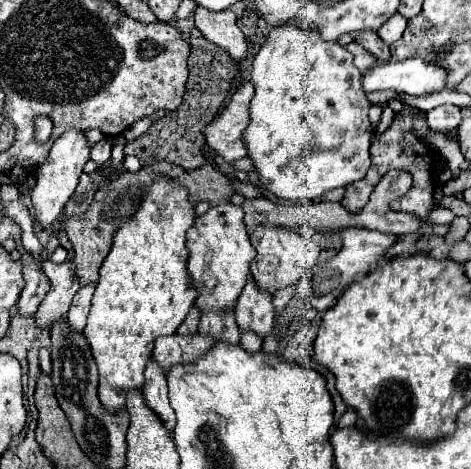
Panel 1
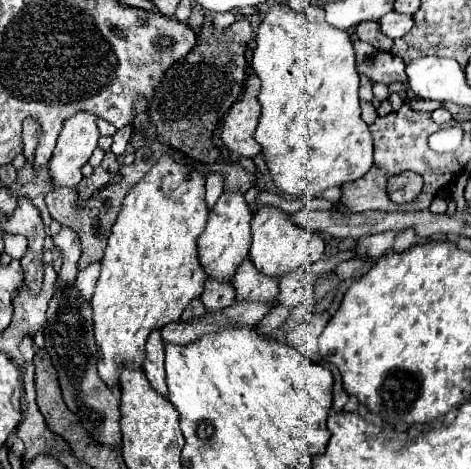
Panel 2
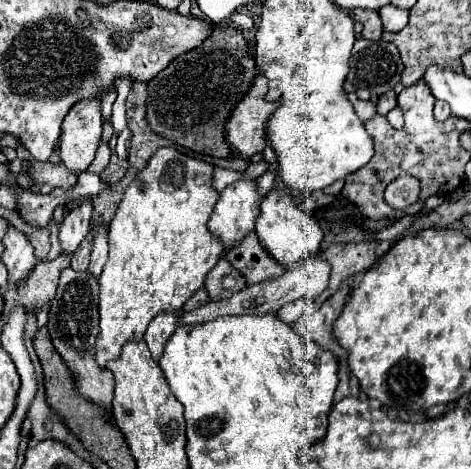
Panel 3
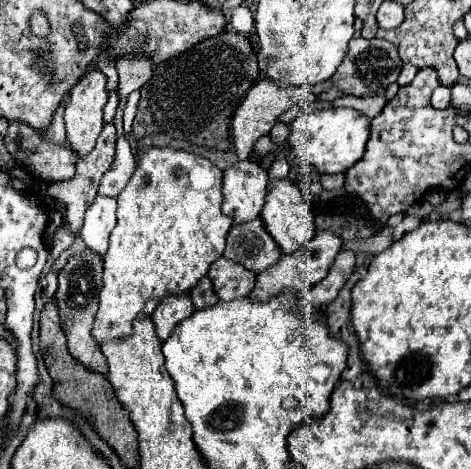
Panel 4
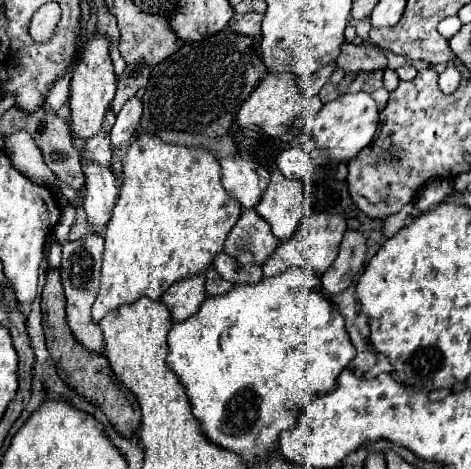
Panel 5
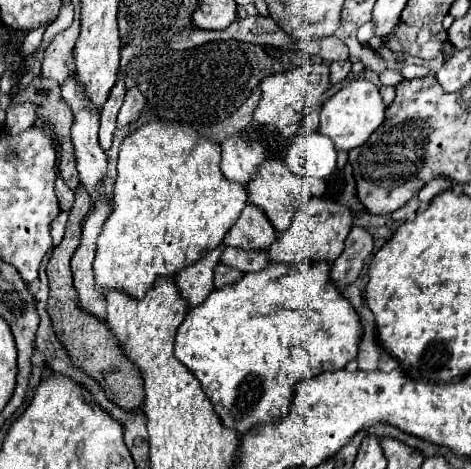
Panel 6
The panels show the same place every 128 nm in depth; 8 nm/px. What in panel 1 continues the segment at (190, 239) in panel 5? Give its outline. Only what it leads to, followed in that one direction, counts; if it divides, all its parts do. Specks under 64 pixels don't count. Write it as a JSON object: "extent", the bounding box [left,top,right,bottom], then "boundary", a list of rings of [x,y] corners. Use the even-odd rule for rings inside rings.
{"extent":[84,176,198,412],"boundary":[[[160,176],[150,186],[136,214],[122,224],[122,228],[114,234],[112,250],[106,256],[100,268],[100,280],[92,298],[88,324],[84,328],[84,336],[96,360],[100,380],[98,380],[98,396],[108,412],[120,412],[124,408],[126,394],[132,388],[144,386],[144,368],[152,358],[154,340],[158,336],[174,334],[176,328],[184,322],[186,314],[194,306],[198,296],[196,288],[192,288],[188,270],[186,270],[186,232],[194,224],[194,210],[188,204],[188,192],[184,188],[176,188],[176,184],[168,176]]]}

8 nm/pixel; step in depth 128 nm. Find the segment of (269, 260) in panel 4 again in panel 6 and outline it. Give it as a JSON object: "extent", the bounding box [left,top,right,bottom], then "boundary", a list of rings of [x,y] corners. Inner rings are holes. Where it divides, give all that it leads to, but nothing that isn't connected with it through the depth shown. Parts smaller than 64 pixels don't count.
{"extent":[224,204,276,250],"boundary":[[[248,204],[242,210],[238,222],[226,234],[224,246],[242,250],[268,250],[276,242],[276,238],[276,230],[266,214],[254,204]]]}

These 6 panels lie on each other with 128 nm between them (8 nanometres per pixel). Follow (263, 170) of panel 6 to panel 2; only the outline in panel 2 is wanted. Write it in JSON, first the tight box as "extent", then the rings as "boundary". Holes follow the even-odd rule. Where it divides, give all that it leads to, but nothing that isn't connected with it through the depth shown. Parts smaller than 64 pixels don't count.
{"extent":[250,206,324,278],"boundary":[[[262,206],[252,218],[252,246],[250,246],[250,260],[258,272],[282,278],[294,272],[300,266],[310,266],[324,256],[324,240],[318,232],[308,232],[288,220],[286,212]]]}

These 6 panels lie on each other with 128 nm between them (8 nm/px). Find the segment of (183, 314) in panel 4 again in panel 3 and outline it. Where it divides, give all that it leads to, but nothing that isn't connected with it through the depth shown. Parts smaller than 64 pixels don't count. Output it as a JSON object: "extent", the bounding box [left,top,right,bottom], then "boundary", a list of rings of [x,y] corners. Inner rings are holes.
{"extent":[144,312,178,362],"boundary":[[[162,312],[156,318],[152,318],[152,322],[148,324],[148,330],[144,334],[144,342],[148,344],[148,350],[150,350],[154,362],[160,360],[160,356],[164,352],[164,344],[174,334],[176,320],[178,320],[176,312]]]}

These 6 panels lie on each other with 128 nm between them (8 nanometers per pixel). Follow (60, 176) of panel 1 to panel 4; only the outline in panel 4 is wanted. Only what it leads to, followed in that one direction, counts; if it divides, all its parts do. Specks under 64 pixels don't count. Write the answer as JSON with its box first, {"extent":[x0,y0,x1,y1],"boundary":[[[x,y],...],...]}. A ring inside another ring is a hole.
{"extent":[64,68,108,156],"boundary":[[[92,68],[90,72],[84,74],[84,78],[76,84],[76,88],[70,92],[68,96],[68,104],[64,110],[64,122],[66,122],[66,140],[70,144],[70,148],[78,154],[78,156],[86,156],[92,152],[96,138],[102,132],[104,120],[102,120],[102,108],[108,102],[108,94],[106,94],[106,76],[98,70]]]}

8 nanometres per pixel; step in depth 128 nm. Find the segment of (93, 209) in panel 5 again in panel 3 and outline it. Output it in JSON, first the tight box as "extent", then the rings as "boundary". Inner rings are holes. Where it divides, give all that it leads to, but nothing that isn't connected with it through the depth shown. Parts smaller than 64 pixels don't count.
{"extent":[88,224,108,278],"boundary":[[[100,224],[98,230],[94,232],[94,250],[90,254],[90,266],[88,266],[88,272],[98,278],[104,264],[106,264],[106,258],[108,258],[108,232],[104,230],[104,226]]]}

